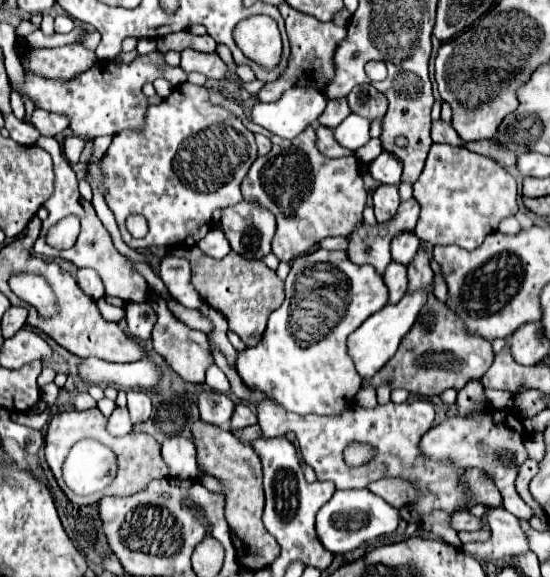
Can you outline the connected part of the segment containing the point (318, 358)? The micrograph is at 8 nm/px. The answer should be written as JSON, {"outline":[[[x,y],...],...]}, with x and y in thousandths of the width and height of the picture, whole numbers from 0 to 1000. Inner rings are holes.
{"outline":[[[576,432],[551,445],[529,452],[529,470],[518,484],[518,522],[493,542],[485,570],[471,598],[435,612],[431,643],[453,671],[467,671],[478,681],[489,681],[496,695],[518,702],[518,709],[558,719],[616,719],[645,692],[656,674],[656,653],[631,615],[627,594],[635,577],[642,577],[671,546],[685,542],[704,529],[704,501],[696,480],[671,459],[645,459],[635,452],[627,435],[595,435]]]}

